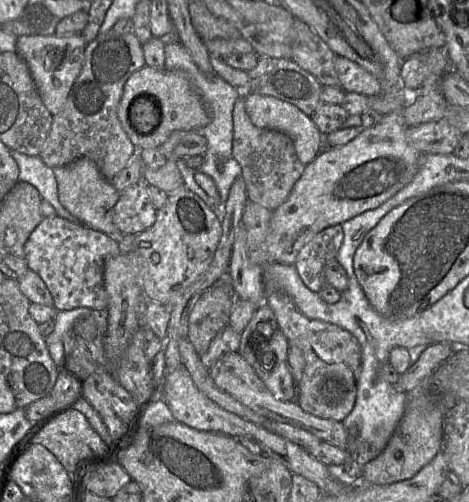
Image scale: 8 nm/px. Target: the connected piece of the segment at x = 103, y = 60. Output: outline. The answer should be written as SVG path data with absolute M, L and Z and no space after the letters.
M133 32L97 36L85 50L85 60L62 110L53 116L48 137L40 153L42 161L54 169L79 158L93 160L101 174L113 181L135 153L135 146L118 119L117 107L127 79L145 66L142 45Z

